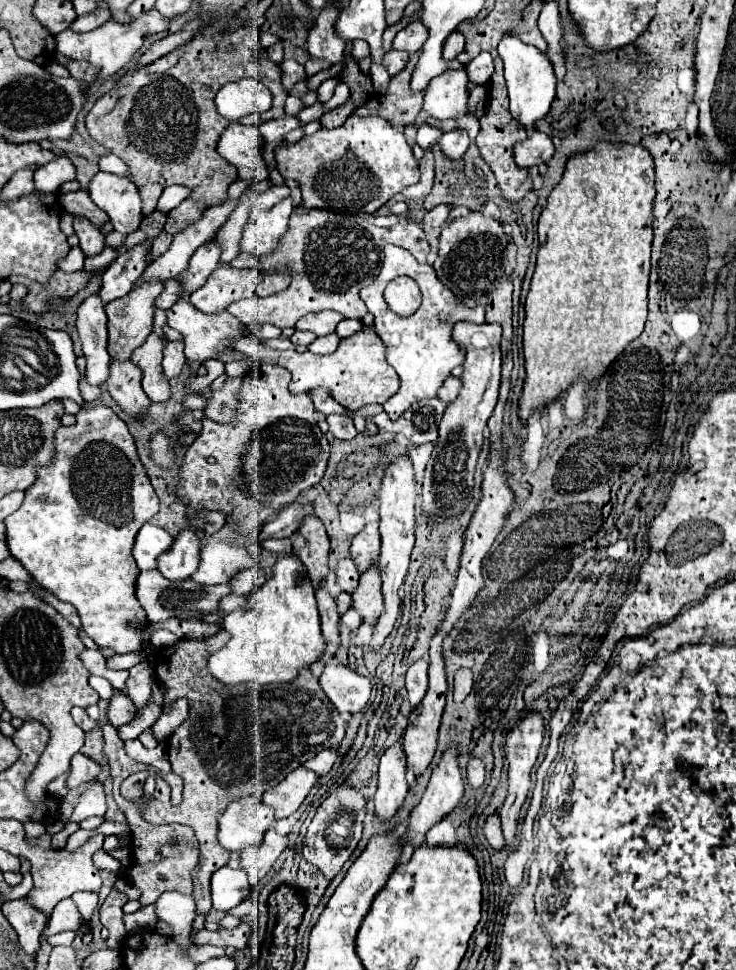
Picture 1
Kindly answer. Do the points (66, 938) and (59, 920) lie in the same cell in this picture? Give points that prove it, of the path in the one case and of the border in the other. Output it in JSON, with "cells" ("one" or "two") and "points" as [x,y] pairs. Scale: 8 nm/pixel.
{"cells":"two","points":[[45,935],[57,935],[58,933],[68,931],[77,932]]}

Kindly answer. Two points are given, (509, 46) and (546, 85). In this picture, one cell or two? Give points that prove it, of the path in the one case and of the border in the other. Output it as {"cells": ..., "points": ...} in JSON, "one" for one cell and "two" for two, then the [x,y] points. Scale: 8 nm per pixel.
{"cells":"one","points":[[534,62]]}

